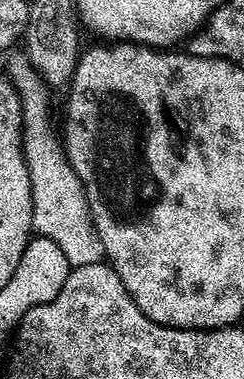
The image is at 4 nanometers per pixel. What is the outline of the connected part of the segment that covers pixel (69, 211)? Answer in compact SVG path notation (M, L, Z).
M37 85L32 90L23 90L23 155L27 158L29 180L31 181L31 195L33 196L33 220L31 221L34 233L41 238L53 240L61 252L71 261L72 267L85 264L97 264L104 261L103 245L91 223L91 210L87 207L87 193L77 176L77 172L67 161L62 143L51 128L47 116L46 91Z

